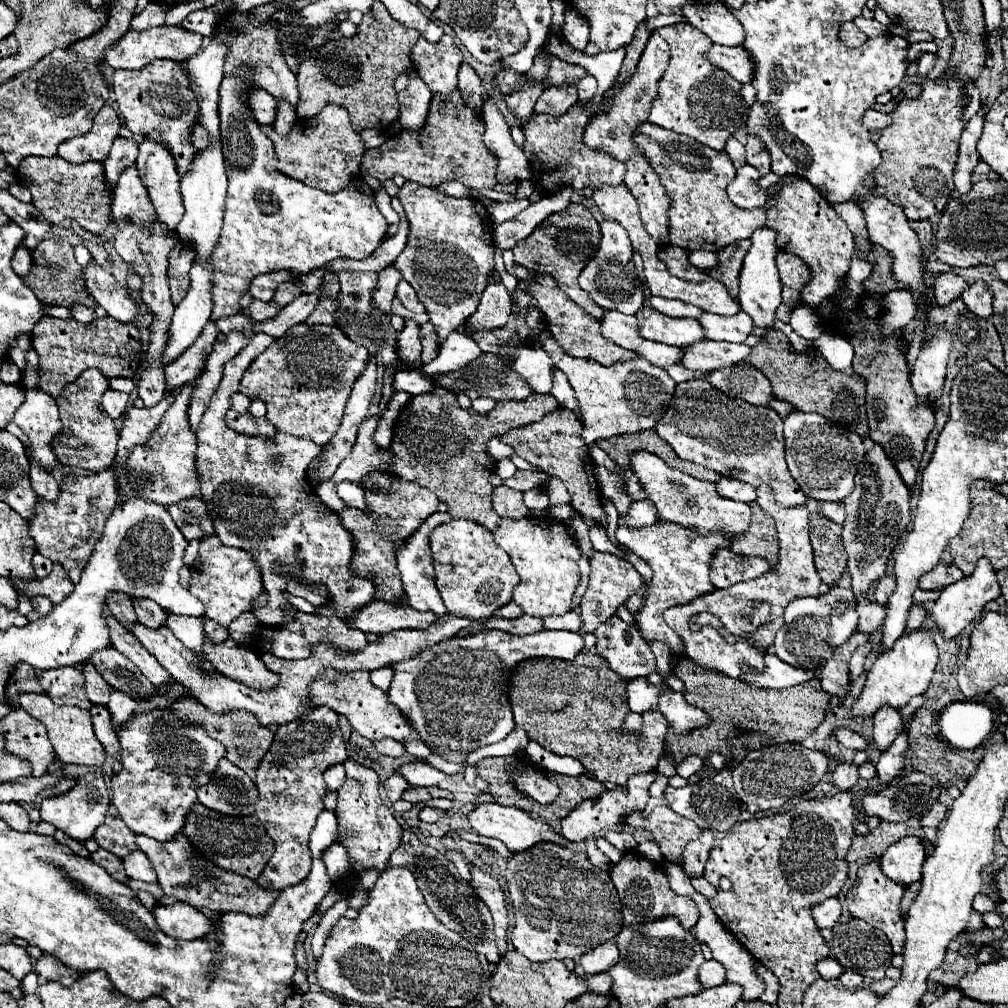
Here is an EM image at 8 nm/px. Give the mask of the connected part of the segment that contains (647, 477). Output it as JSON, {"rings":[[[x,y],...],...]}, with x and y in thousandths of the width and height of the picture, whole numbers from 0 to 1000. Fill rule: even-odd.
{"rings":[[[631,447],[625,451],[625,467],[633,473],[637,485],[641,487],[641,497],[649,499],[653,505],[653,517],[675,519],[681,525],[694,527],[694,531],[718,529],[722,533],[734,531],[744,521],[744,503],[742,499],[724,497],[710,489],[708,479],[688,475],[673,465],[667,465],[653,451],[645,447]]]}

